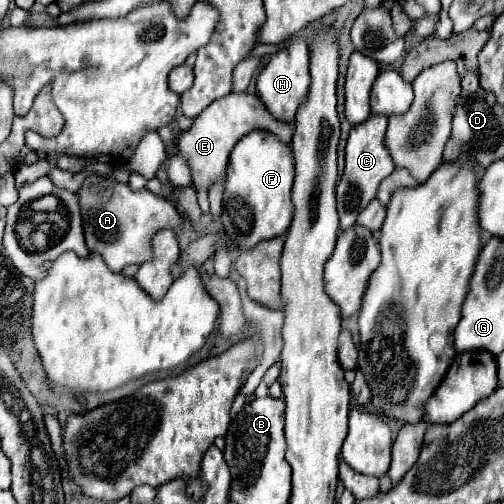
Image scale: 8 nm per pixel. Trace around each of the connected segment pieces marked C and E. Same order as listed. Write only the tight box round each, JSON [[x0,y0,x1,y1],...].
[[336,115,394,229],[176,93,292,191]]

